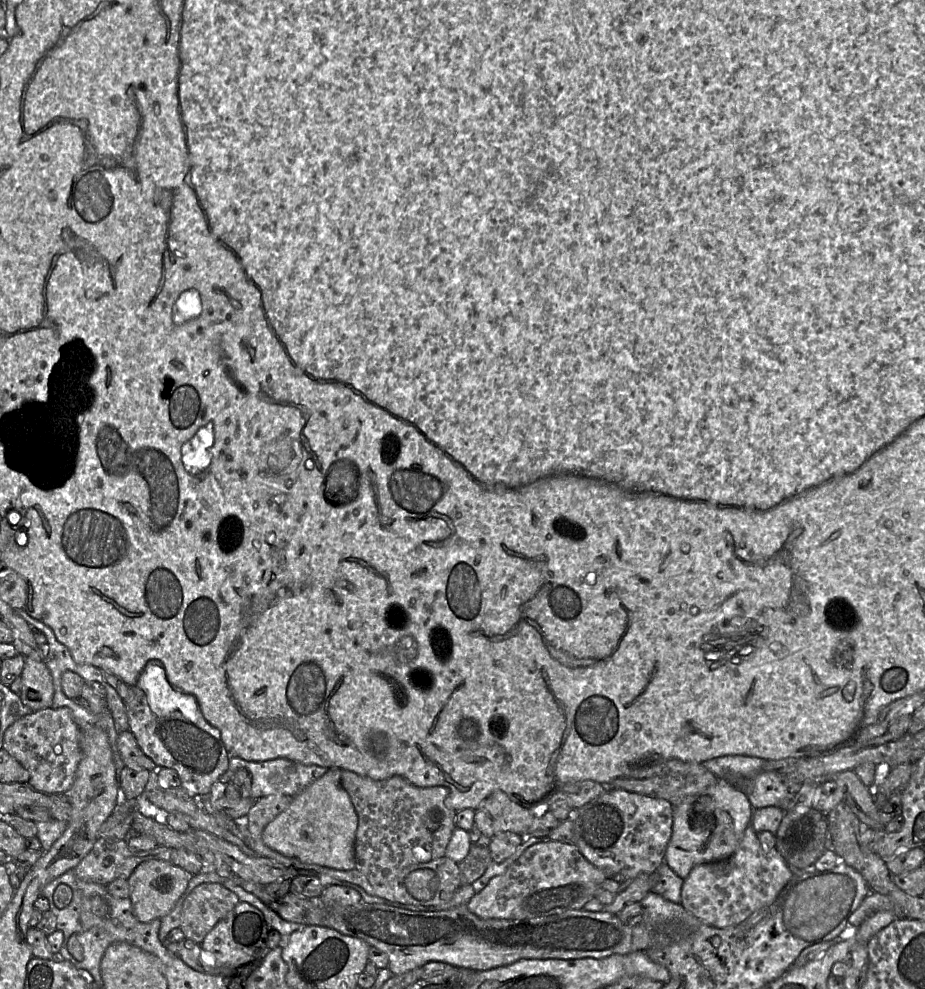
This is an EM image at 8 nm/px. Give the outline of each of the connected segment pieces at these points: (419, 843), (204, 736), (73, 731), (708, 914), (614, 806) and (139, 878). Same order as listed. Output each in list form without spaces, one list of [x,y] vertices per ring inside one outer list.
[[[341,770],[341,778],[342,786],[349,794],[358,816],[355,868],[363,873],[372,885],[386,884],[394,880],[405,867],[430,862],[446,855],[446,848],[456,828],[456,811],[445,805],[448,788],[417,787],[401,776],[373,780],[348,770]]]
[[[149,664],[141,673],[137,683],[130,687],[128,699],[124,702],[129,730],[134,734],[142,751],[157,767],[174,769],[180,778],[180,787],[196,799],[220,791],[219,778],[229,766],[229,753],[221,739],[220,731],[209,724],[203,716],[196,699],[175,689],[167,680],[161,664]]]
[[[46,708],[15,721],[5,732],[3,748],[29,772],[28,784],[45,794],[64,794],[72,786],[82,758],[80,728],[69,708]]]
[[[749,823],[736,851],[729,858],[692,868],[681,888],[681,905],[709,926],[739,925],[755,911],[771,905],[792,877],[793,872],[780,853],[776,848],[763,848]]]
[[[608,789],[574,809],[574,844],[594,866],[620,883],[641,874],[654,874],[662,862],[672,832],[672,805],[665,799]]]
[[[152,859],[141,863],[127,879],[135,917],[140,922],[150,922],[166,916],[184,893],[189,878],[186,871],[167,859]]]

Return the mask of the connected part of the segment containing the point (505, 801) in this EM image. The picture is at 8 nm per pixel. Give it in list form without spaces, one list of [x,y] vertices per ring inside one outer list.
[[[501,791],[496,793],[498,795],[485,799],[475,810],[474,825],[488,839],[505,831],[529,836],[529,829],[538,809],[519,804]]]

